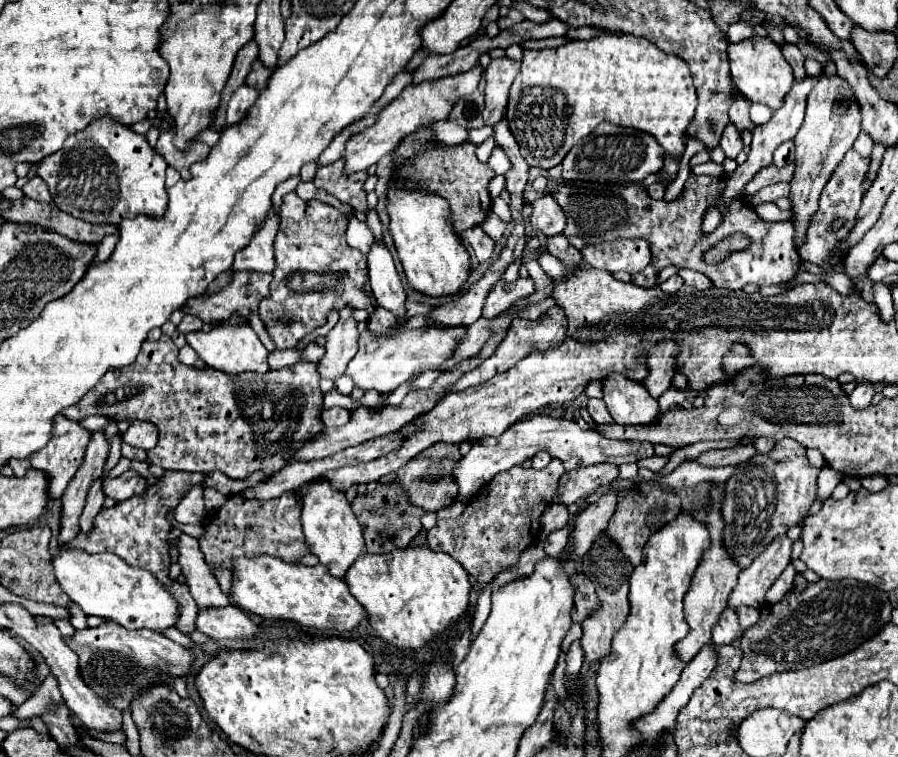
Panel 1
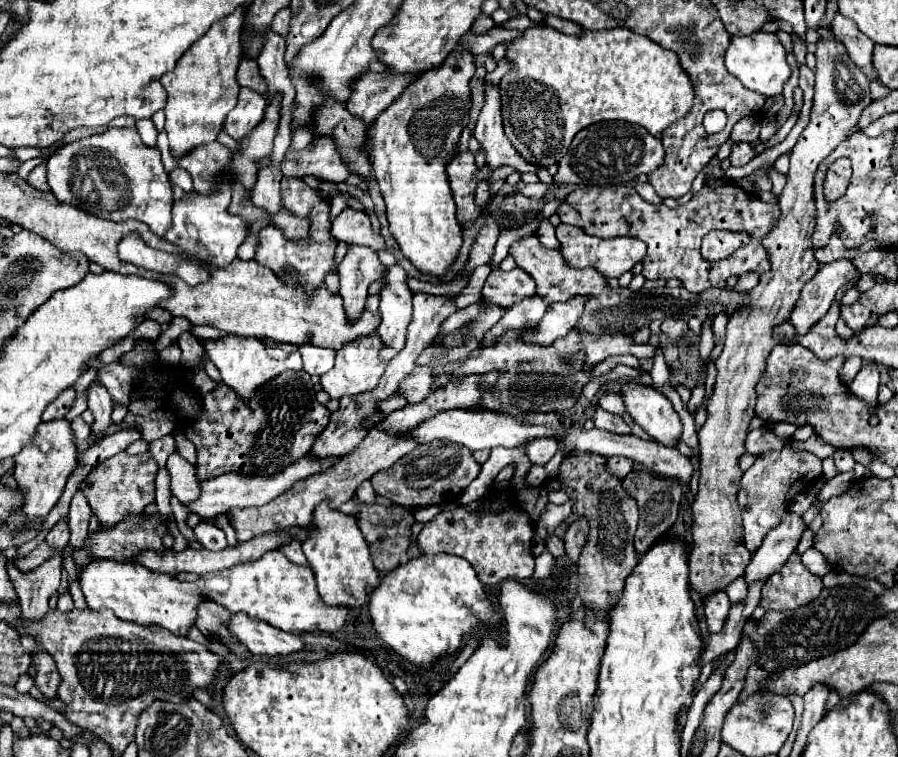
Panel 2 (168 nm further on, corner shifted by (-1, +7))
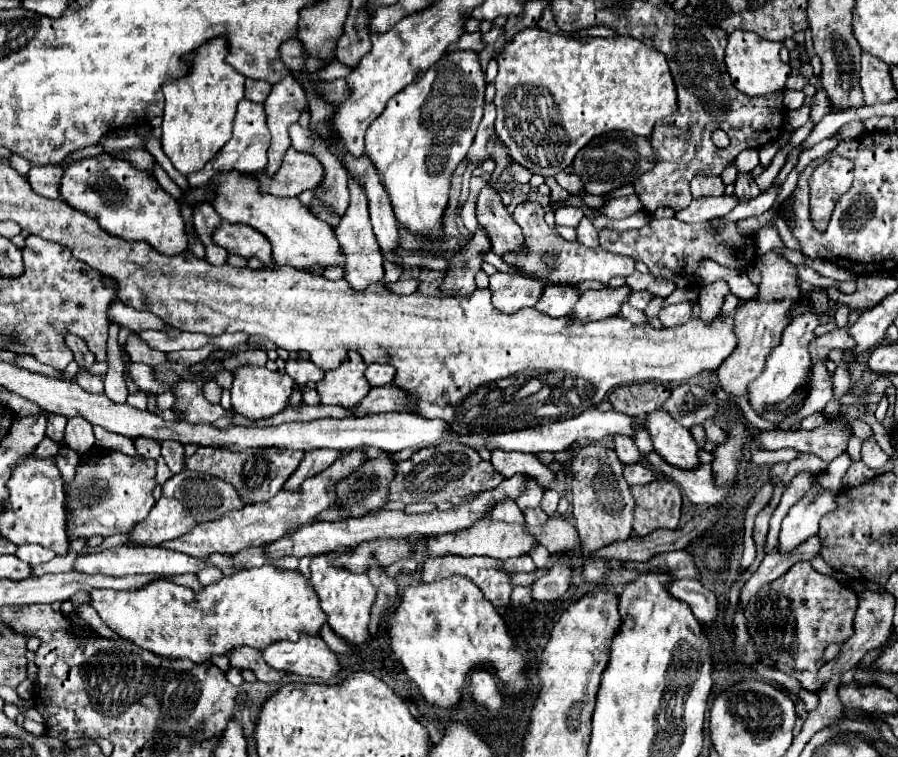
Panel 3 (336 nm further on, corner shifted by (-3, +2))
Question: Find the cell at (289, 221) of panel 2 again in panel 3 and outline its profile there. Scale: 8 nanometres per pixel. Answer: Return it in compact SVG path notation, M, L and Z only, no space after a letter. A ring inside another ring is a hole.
M238 171L222 173L212 183L216 185L214 209L218 215L230 223L244 223L260 231L272 245L274 265L288 265L296 269L312 269L314 265L326 269L338 265L344 269L344 251L340 251L340 243L332 227L314 217L296 197L280 199L274 195L262 195L258 191L258 183Z

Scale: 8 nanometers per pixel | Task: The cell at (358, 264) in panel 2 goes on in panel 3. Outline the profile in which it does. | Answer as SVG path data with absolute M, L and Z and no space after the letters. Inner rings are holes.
M348 177L348 191L350 191L350 205L340 221L340 227L336 229L336 237L340 239L340 245L346 253L344 279L348 279L352 283L352 289L364 291L364 287L368 287L370 283L384 279L384 269L382 269L384 259L380 255L380 247L378 247L376 235L372 231L372 223L368 219L368 199L364 199L364 187L360 187L358 179Z

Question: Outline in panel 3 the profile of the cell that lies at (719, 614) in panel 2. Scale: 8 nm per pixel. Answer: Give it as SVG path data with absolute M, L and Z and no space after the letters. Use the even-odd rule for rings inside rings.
M674 579L668 585L668 593L674 599L686 601L700 623L710 623L718 615L716 595L706 589L698 579Z

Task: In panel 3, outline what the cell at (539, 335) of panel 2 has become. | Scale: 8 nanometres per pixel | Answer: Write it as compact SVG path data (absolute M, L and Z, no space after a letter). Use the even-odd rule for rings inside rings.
M626 283L616 289L606 285L600 291L584 291L580 295L580 301L574 307L574 313L582 323L612 317L620 311L622 303L628 301L630 293L632 293L632 289Z

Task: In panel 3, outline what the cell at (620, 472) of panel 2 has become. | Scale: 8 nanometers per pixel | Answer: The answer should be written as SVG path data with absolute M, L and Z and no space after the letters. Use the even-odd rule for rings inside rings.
M642 463L626 465L626 467L624 467L624 479L626 479L630 485L648 485L648 483L652 483L656 477L658 477L658 475L656 475L650 467L646 467L646 465L642 465Z

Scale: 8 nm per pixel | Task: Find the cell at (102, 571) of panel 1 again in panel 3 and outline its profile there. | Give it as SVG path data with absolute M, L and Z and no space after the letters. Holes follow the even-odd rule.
M272 565L242 569L232 577L224 577L204 591L194 593L186 587L174 585L170 581L154 581L138 591L112 591L98 589L92 591L92 607L98 611L102 621L114 629L120 637L130 639L138 647L152 651L168 659L190 659L192 663L206 663L212 655L228 655L232 649L248 645L262 651L276 641L296 641L302 633L318 635L320 627L326 623L324 611L320 611L314 589L298 571L278 571Z

